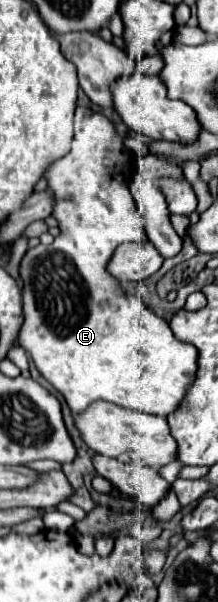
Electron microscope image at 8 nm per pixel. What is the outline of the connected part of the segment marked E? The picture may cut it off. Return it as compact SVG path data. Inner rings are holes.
M76 108L76 116L74 116L74 142L72 148L66 156L58 158L48 170L46 170L46 178L48 178L48 188L54 192L56 196L56 208L52 212L52 216L56 216L56 220L60 222L62 228L62 238L64 240L54 240L50 246L44 248L36 248L38 256L24 256L20 262L20 278L22 278L22 302L24 302L24 326L18 334L18 344L30 354L30 358L34 360L34 366L38 368L38 372L64 396L66 404L70 406L72 412L82 412L84 408L88 408L88 404L92 404L94 400L108 400L114 402L118 406L130 408L130 410L138 410L138 412L146 412L146 414L156 414L156 416L168 416L172 412L172 408L180 406L182 398L186 396L188 386L192 384L194 376L196 376L196 358L198 352L196 348L188 348L184 342L176 340L176 336L172 334L168 322L164 318L158 318L152 310L148 310L146 304L142 304L142 300L138 296L122 296L116 290L116 280L114 276L108 274L106 264L112 258L112 252L116 250L116 246L120 246L122 242L136 242L136 240L146 240L146 232L142 226L140 216L136 214L134 208L134 198L126 186L126 170L132 166L130 164L130 156L126 152L126 148L122 146L120 138L114 132L112 122L100 114L100 112L92 112L90 108Z

